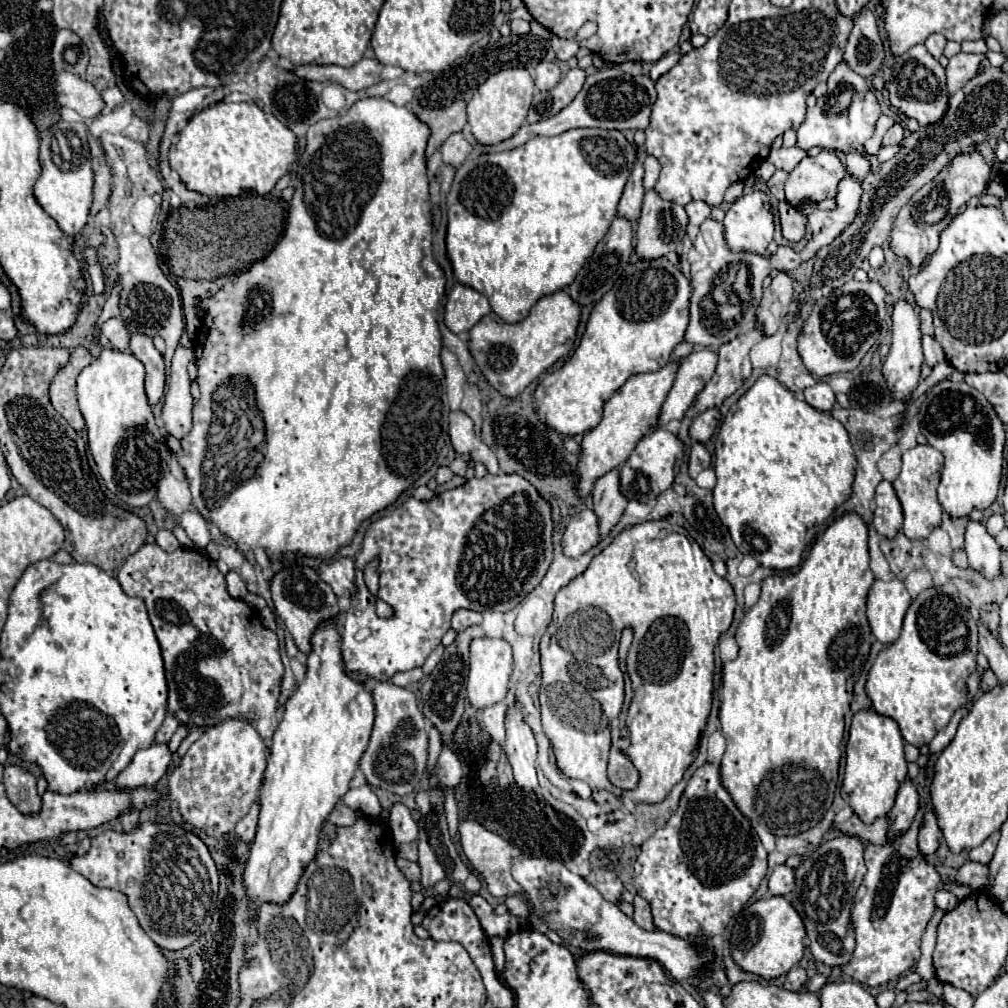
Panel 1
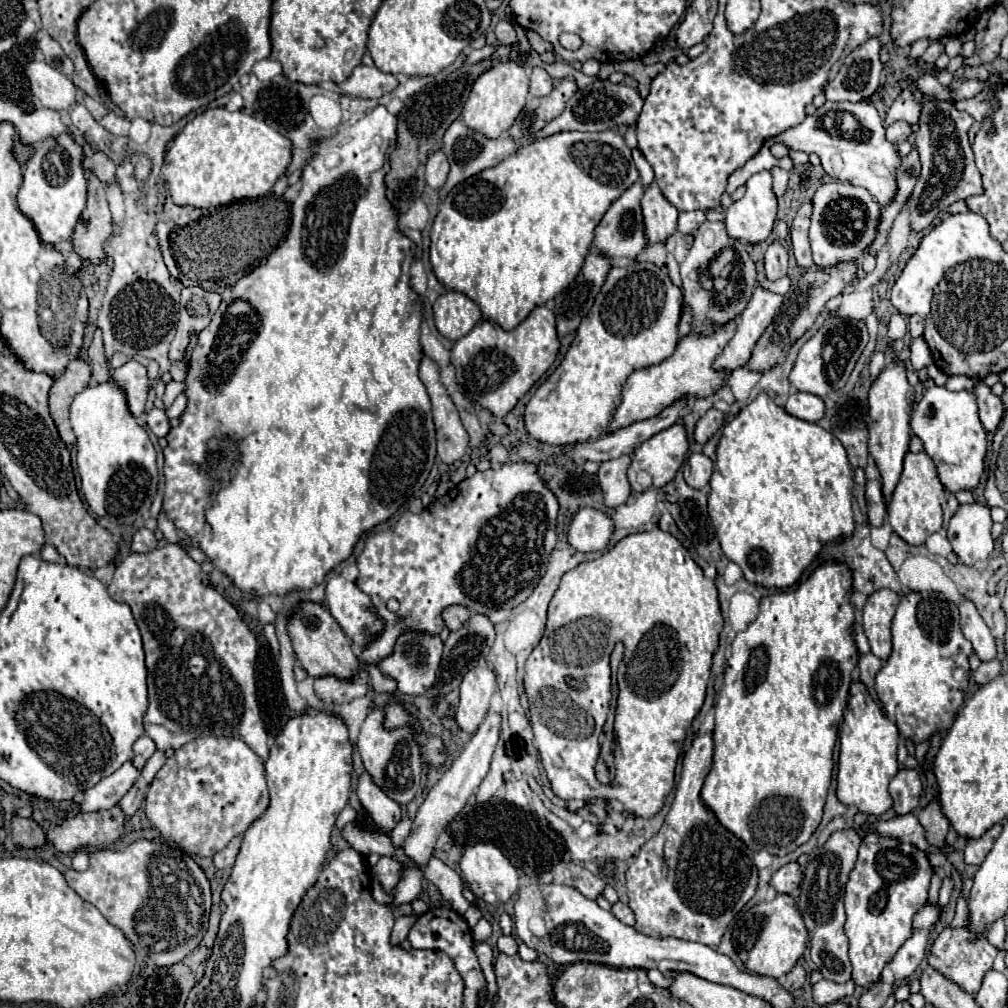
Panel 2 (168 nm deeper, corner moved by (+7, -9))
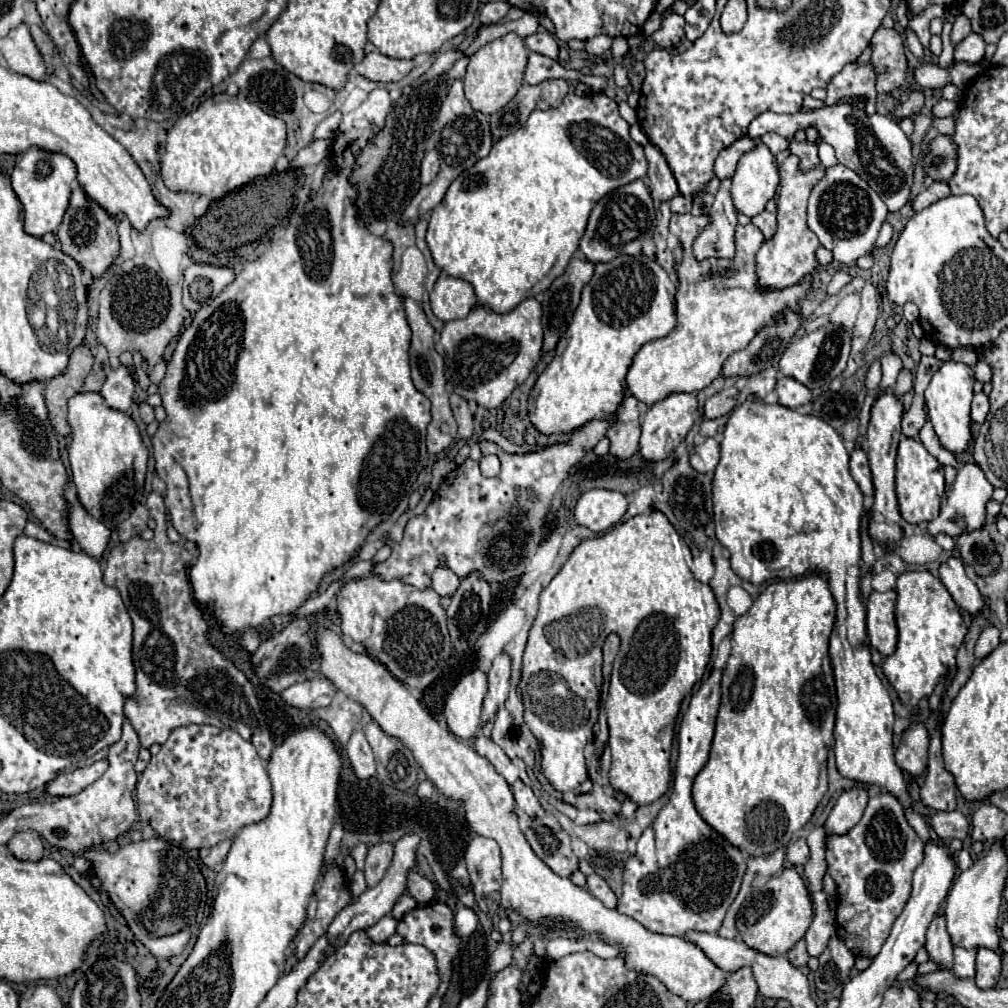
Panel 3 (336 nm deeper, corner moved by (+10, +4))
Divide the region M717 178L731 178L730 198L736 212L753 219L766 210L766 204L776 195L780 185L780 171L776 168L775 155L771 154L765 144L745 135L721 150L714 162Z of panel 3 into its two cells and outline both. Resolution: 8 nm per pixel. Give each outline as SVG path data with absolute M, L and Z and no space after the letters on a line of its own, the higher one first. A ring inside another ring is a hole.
M745 135L733 142L731 146L721 150L719 156L714 162L714 171L717 178L724 180L724 178L731 178L734 176L737 164L741 156L745 153L751 152L758 145L758 141L753 140L751 136Z
M758 143L754 150L741 156L737 164L732 184L730 198L736 212L753 219L766 210L766 204L776 195L780 185L780 171L776 168L775 155L763 143Z

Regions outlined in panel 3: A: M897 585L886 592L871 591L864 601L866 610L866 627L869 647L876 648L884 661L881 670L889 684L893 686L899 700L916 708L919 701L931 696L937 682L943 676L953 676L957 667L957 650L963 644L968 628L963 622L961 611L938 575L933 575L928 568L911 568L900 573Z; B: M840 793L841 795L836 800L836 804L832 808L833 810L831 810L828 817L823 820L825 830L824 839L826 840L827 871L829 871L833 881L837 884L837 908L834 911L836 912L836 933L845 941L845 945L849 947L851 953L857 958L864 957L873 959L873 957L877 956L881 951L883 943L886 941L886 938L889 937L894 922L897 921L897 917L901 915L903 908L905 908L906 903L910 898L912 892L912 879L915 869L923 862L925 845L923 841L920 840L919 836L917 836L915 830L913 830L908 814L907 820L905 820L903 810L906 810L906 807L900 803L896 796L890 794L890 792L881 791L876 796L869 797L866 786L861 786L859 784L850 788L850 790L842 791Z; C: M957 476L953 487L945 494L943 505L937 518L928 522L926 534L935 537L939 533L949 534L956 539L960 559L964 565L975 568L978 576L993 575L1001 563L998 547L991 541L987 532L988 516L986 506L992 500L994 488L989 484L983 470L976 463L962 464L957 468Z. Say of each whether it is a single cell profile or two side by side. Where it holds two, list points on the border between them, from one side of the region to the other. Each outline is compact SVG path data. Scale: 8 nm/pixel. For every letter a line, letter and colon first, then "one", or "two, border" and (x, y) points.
A: two, border (894, 588), (896, 591), (893, 612), (897, 631), (896, 644), (891, 653), (884, 657)
B: two, border (869, 797), (864, 812), (856, 824), (846, 833), (833, 834), (826, 840)
C: two, border (986, 526), (961, 533), (955, 538)

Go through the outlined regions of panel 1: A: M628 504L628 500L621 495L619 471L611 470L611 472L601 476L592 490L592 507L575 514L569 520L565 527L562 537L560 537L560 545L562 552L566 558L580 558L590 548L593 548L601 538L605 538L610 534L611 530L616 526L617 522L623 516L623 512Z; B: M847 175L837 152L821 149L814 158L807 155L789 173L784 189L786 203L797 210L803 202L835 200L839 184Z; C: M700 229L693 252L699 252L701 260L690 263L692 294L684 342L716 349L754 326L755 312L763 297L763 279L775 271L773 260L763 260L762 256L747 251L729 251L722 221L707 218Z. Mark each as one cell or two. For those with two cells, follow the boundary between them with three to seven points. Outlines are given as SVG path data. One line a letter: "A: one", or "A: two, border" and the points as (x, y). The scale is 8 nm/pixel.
A: two, border (589, 509), (593, 511), (597, 518), (600, 538)
B: one
C: one

